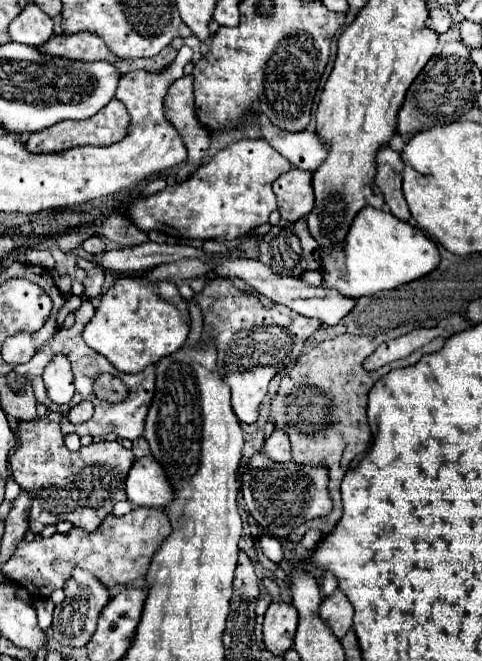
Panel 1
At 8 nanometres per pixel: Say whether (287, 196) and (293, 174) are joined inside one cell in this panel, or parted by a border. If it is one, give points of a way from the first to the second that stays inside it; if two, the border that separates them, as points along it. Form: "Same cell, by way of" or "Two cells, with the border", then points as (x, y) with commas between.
Same cell, by way of (292, 194)

